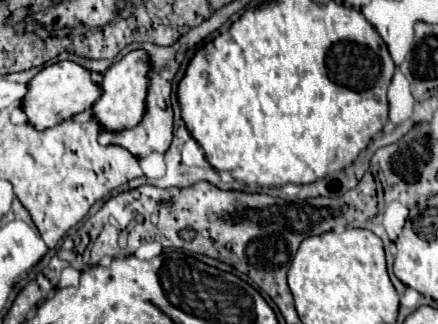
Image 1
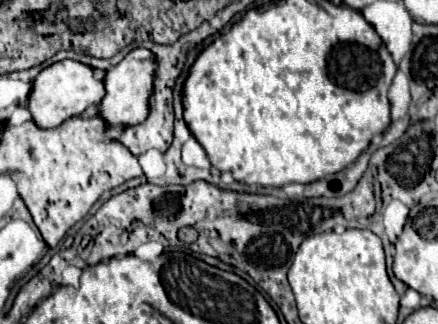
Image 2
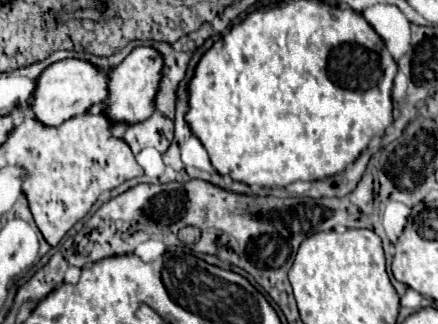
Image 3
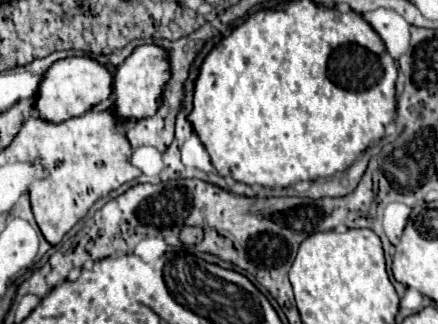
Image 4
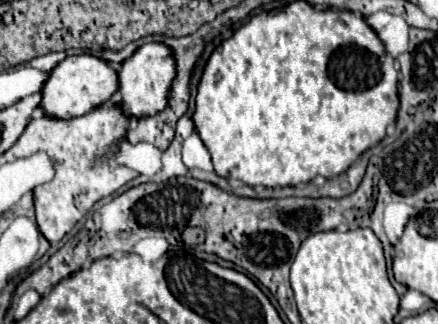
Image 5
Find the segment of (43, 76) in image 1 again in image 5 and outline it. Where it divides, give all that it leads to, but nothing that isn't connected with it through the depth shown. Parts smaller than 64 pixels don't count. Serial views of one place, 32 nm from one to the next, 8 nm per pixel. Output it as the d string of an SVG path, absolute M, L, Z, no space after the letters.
M92 54L68 56L50 70L48 80L44 82L44 88L42 88L40 108L48 118L68 120L94 110L96 106L106 102L116 90L118 90L118 72L112 70L108 62Z

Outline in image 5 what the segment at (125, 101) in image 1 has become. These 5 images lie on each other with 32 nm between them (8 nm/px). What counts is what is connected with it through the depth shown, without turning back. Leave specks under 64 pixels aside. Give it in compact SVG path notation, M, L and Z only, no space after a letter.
M158 42L144 44L128 60L122 62L122 68L120 68L118 76L120 76L118 94L122 96L122 100L120 100L122 112L126 116L132 114L136 118L154 116L162 108L166 108L170 86L172 86L172 80L176 76L176 62L174 62L172 50L164 44L158 44Z

